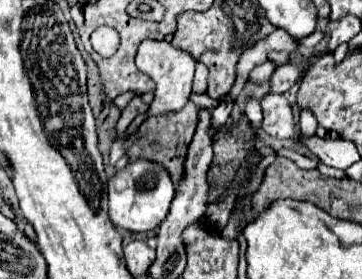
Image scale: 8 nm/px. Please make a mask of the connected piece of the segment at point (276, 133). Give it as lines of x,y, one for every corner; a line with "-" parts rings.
267,95
261,99
263,107
263,131
277,139
305,139
305,135
299,133
293,105
283,95

